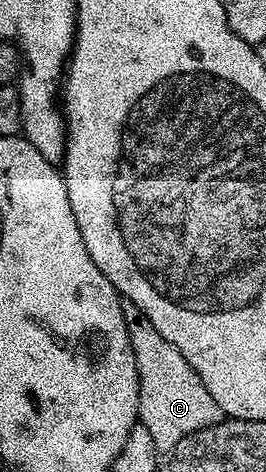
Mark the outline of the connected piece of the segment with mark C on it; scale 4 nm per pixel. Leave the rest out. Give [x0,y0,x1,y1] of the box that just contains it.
[120,299,224,454]

